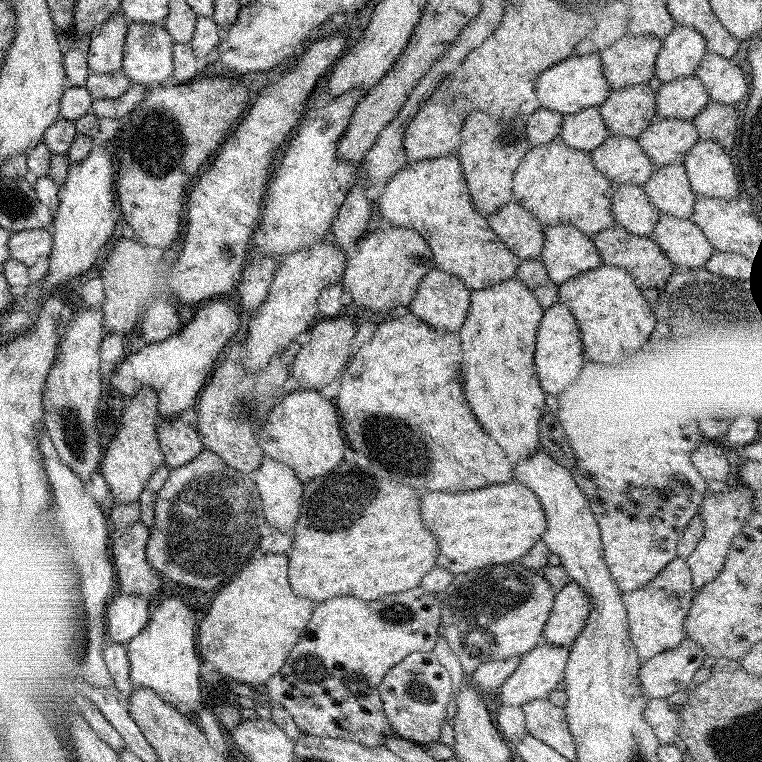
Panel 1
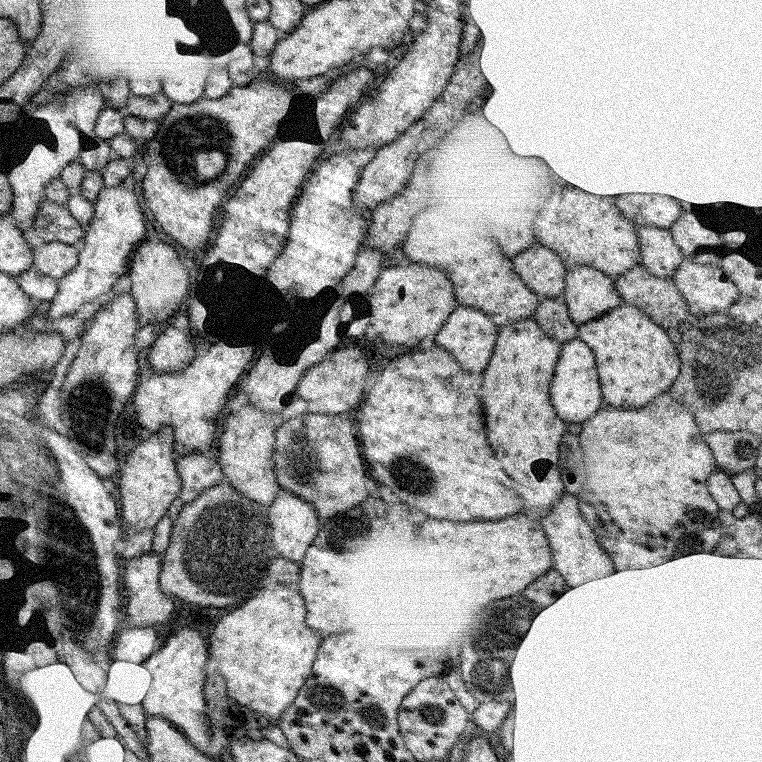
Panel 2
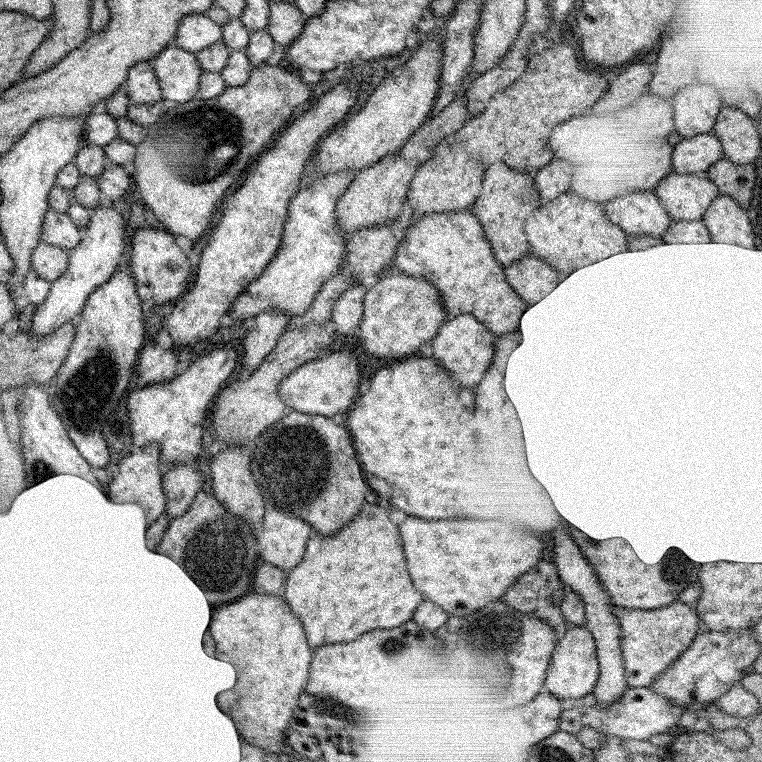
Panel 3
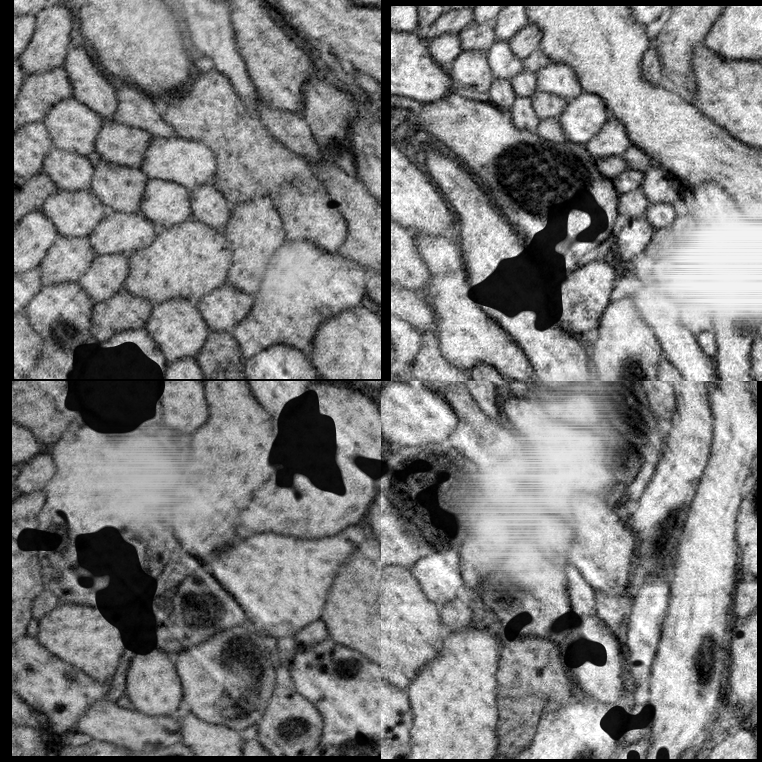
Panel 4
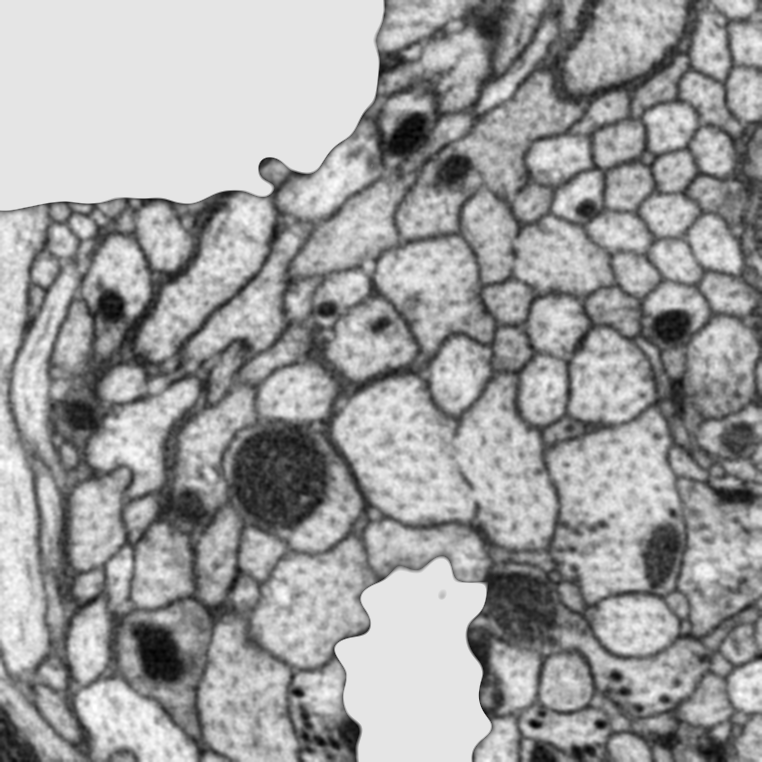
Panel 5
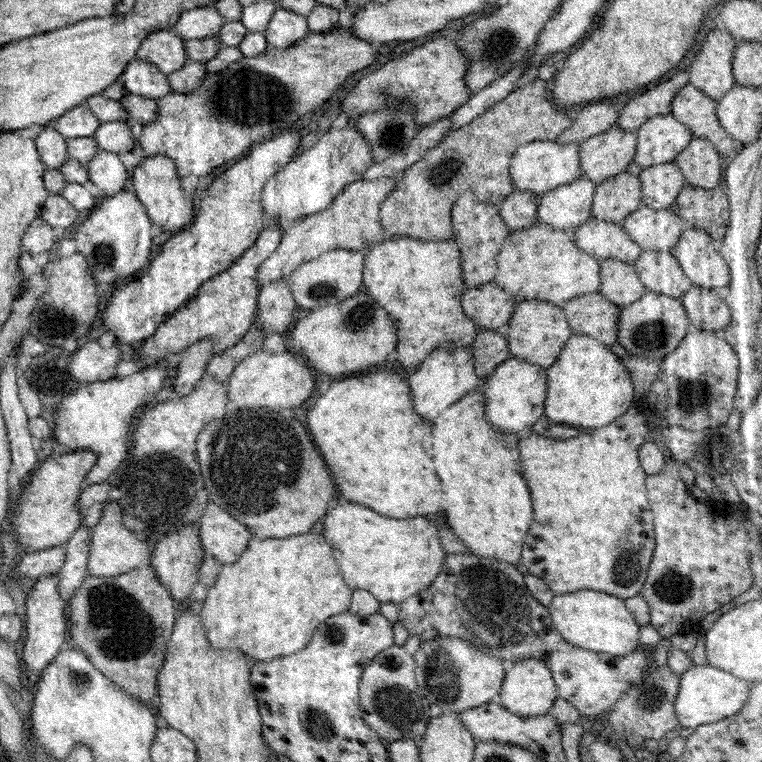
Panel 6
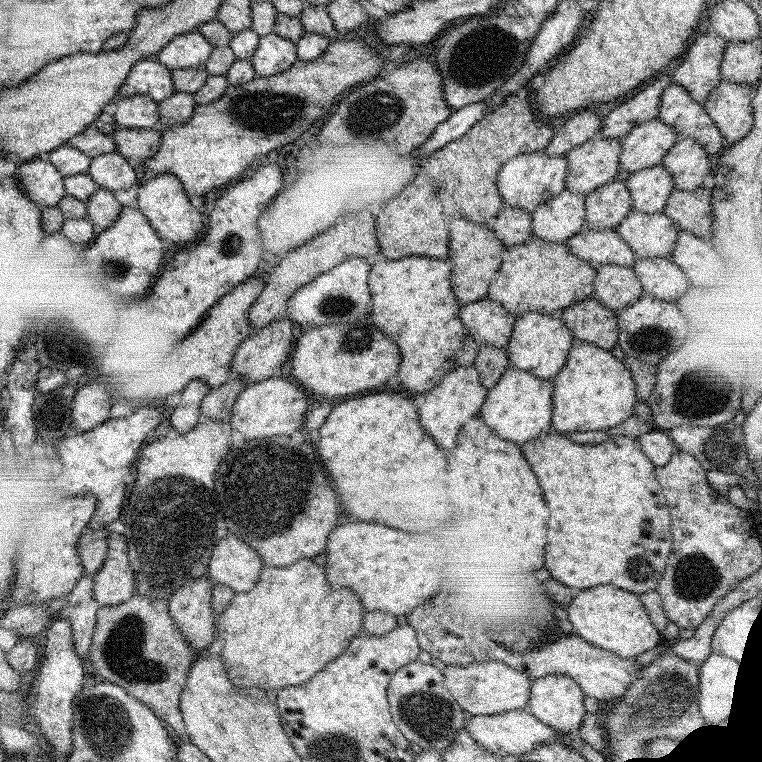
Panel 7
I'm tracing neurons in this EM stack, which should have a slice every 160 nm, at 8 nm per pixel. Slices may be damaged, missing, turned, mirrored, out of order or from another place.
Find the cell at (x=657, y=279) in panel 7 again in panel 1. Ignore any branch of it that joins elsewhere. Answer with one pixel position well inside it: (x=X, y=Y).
(x=669, y=190)

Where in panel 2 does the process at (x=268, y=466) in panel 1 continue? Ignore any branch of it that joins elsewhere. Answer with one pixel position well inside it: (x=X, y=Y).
(x=293, y=524)

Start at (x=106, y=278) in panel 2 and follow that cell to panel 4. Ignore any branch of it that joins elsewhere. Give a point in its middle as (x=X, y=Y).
(x=660, y=517)

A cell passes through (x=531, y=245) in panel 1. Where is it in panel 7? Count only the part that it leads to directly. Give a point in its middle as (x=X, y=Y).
(x=489, y=324)

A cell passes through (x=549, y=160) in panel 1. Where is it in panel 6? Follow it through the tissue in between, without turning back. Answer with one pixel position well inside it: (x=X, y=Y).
(x=539, y=264)

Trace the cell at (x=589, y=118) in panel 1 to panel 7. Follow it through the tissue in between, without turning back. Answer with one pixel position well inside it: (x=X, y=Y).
(x=563, y=217)

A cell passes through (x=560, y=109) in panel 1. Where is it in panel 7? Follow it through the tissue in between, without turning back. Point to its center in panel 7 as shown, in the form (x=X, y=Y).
(x=526, y=181)

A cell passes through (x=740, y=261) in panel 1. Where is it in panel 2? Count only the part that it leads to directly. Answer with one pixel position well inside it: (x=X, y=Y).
(x=755, y=313)

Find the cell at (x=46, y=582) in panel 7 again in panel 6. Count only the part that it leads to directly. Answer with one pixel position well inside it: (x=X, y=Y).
(x=46, y=515)

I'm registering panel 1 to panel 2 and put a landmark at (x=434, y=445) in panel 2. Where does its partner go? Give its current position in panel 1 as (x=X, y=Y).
(x=408, y=419)

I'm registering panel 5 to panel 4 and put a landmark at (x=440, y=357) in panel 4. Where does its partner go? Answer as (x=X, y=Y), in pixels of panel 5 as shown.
(x=300, y=321)

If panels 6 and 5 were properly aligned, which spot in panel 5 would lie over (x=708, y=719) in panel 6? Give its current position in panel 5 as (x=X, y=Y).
(x=743, y=710)

